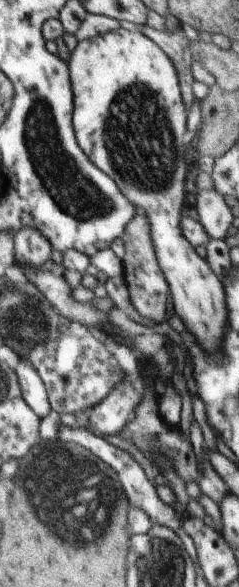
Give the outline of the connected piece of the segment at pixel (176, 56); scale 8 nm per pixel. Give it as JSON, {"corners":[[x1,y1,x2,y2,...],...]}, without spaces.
{"corners":[[121,22,123,28,129,27,131,29,138,29,147,35,153,43,159,45,167,57,173,61,175,65,175,71,177,71,177,77,179,77,179,85,181,85,181,95,183,95,183,102,190,108,194,101,197,101,197,97,193,95,193,83,195,79,193,77,193,71,191,66,193,65,193,53,191,53,191,41,185,35,185,32,181,27,175,29,175,31,161,31,144,25,128,26,128,23]]}

